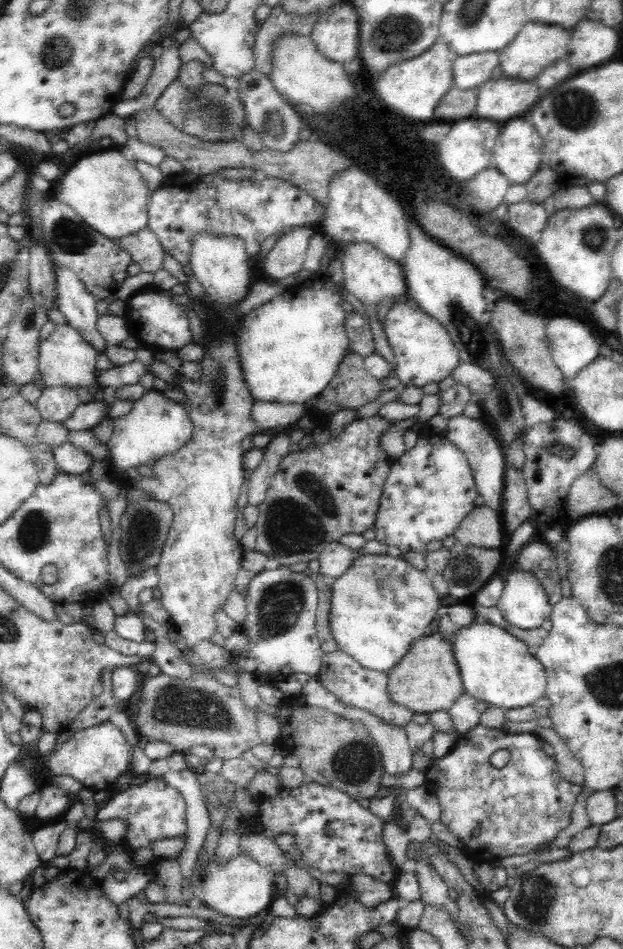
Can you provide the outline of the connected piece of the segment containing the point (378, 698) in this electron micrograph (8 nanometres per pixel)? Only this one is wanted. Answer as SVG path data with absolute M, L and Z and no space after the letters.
M340 649L326 652L322 656L322 666L317 674L318 681L329 693L336 695L342 704L373 712L381 720L392 726L406 726L412 718L412 711L401 704L396 704L388 694L387 673L368 670L356 659L343 653Z

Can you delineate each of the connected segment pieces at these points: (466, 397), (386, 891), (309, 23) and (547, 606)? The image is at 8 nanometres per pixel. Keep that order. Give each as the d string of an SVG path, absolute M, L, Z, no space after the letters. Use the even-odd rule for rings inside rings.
M452 375L439 382L438 415L448 417L460 416L464 414L466 404L471 402L472 392L461 382L458 382Z
M352 874L349 880L358 900L368 909L376 909L376 906L395 897L394 889L392 890L390 884L379 882L367 874Z
M282 5L272 7L270 16L266 18L256 35L254 57L256 70L264 73L268 79L272 74L273 44L278 37L286 33L310 37L318 15L307 14L304 16L290 15L282 11Z
M511 570L504 580L497 607L503 617L524 630L538 628L551 618L552 605L542 583L531 572Z

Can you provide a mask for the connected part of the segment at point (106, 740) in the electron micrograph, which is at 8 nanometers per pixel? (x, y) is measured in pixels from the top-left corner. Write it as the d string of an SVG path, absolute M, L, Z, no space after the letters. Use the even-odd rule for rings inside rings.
M112 721L94 724L69 736L48 758L45 765L52 776L70 775L85 787L95 791L107 789L116 778L128 770L132 747L123 732Z

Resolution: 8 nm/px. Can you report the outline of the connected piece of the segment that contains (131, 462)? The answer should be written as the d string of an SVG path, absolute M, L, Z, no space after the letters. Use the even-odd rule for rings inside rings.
M154 388L146 391L142 399L134 402L134 408L128 416L113 420L113 424L114 434L107 443L112 475L124 475L127 469L140 465L152 467L158 459L172 456L180 448L184 448L194 436L194 425L183 406Z

